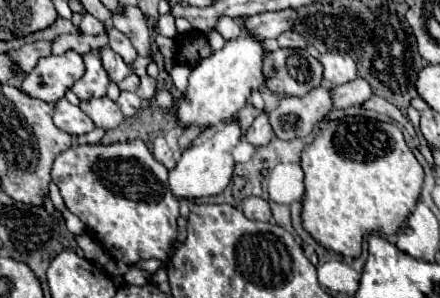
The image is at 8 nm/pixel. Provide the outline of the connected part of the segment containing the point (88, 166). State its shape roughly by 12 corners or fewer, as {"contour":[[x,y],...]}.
{"contour":[[140,141],[72,145],[52,181],[116,261],[178,241],[168,169]]}

